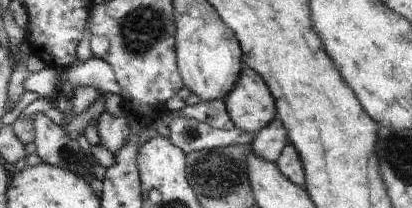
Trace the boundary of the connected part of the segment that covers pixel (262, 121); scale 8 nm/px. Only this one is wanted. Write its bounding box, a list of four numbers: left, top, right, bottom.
[223,67,276,134]

